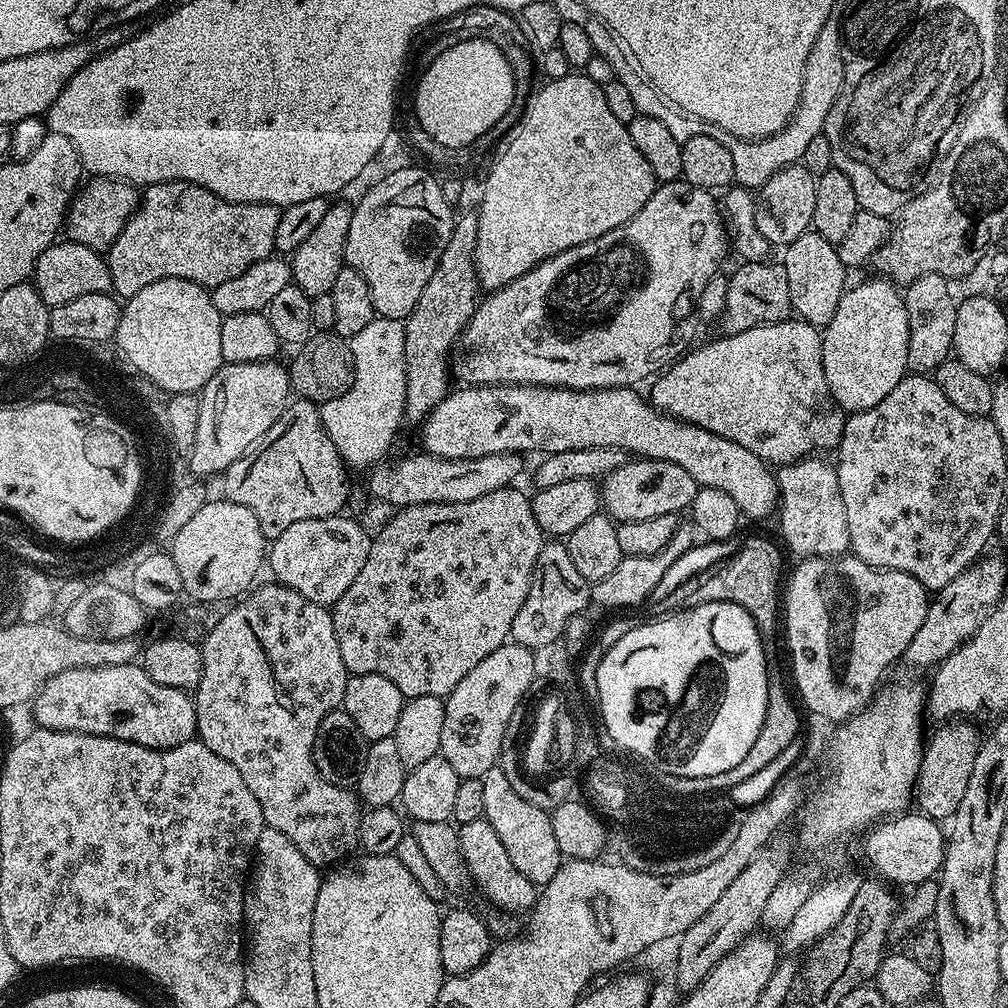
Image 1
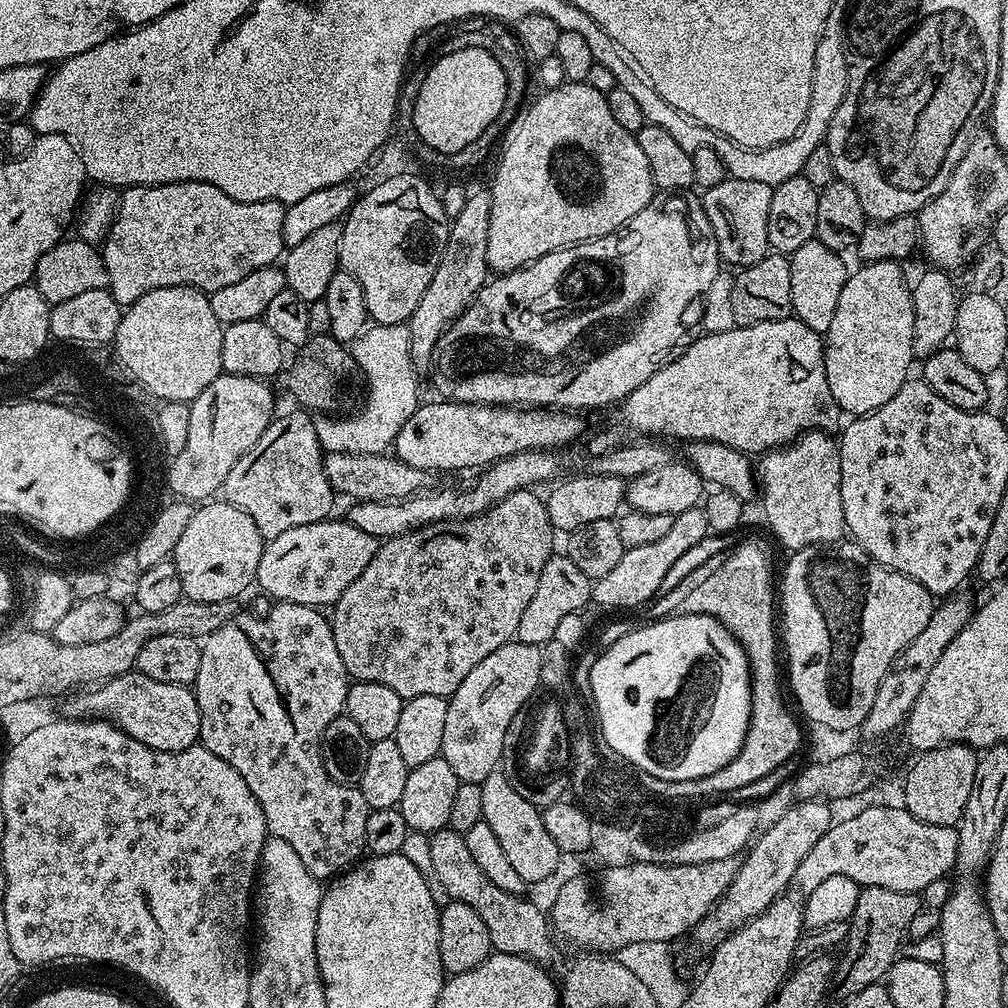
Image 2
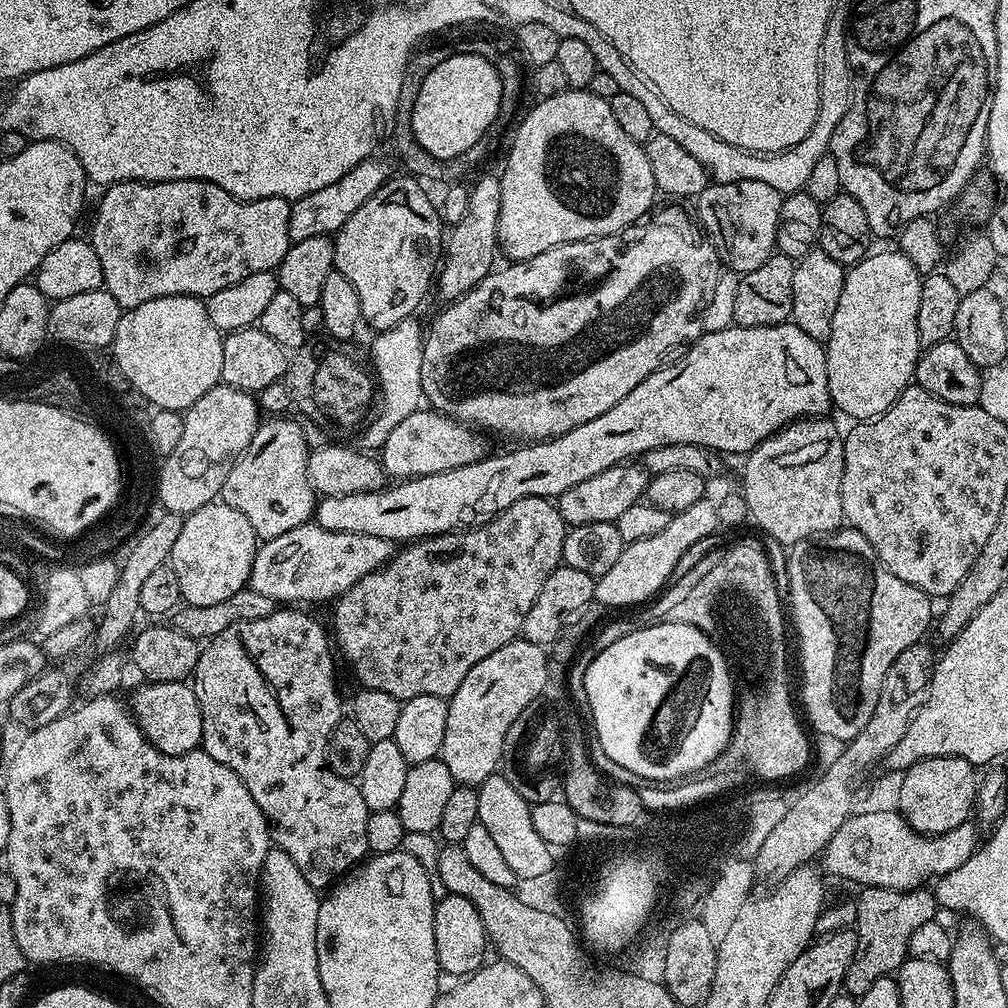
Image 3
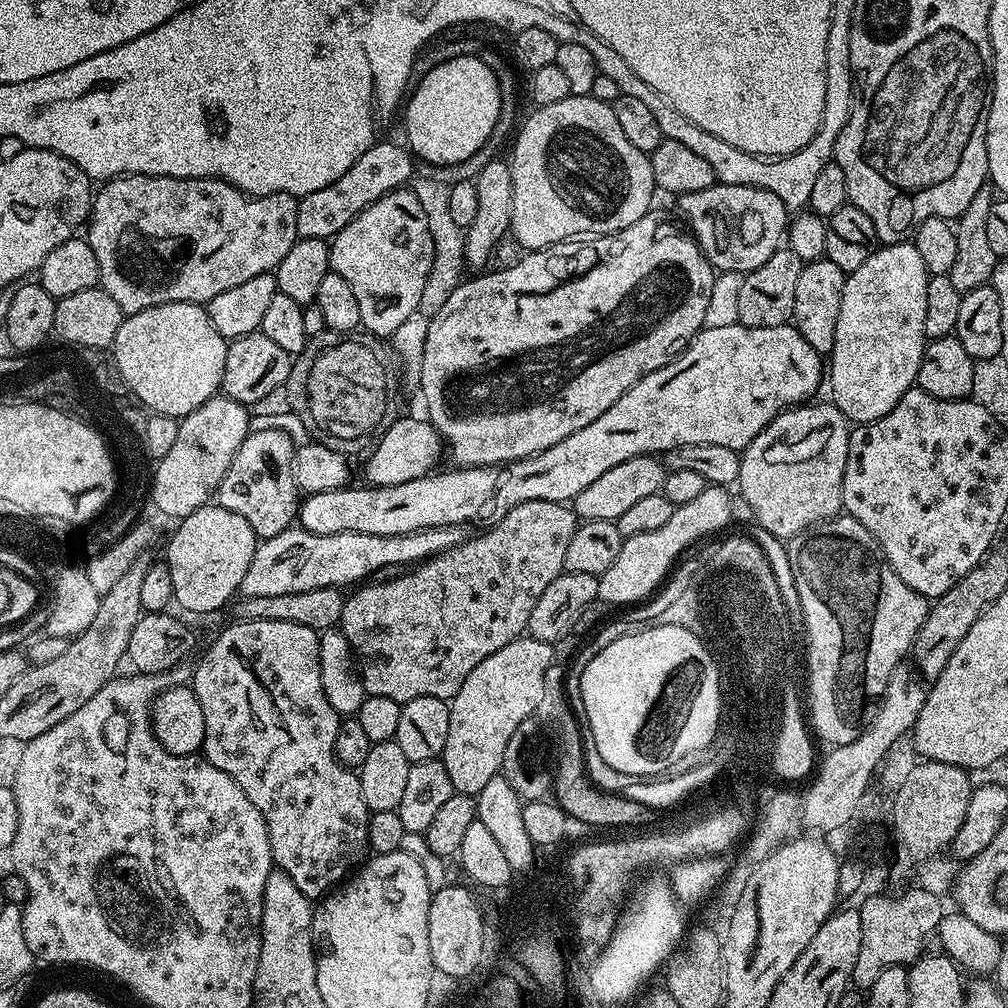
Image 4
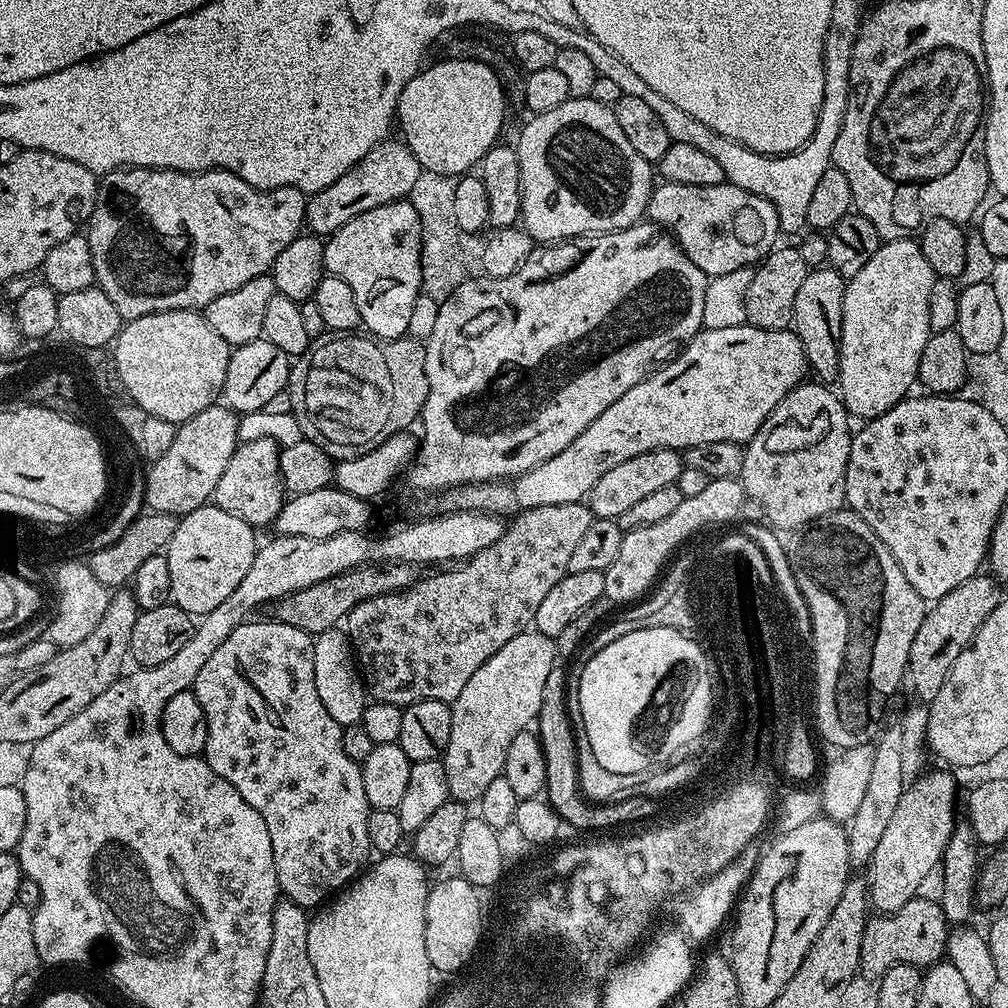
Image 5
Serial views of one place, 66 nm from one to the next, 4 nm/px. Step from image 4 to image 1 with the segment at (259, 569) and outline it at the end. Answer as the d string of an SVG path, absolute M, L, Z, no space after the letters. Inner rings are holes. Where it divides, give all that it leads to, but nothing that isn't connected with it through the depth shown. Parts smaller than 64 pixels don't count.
M344 514L327 516L326 518L306 518L302 522L294 522L294 526L286 526L280 536L271 541L266 552L266 564L274 575L275 583L283 584L285 588L302 594L302 598L310 598L310 602L325 606L334 606L350 585L354 578L362 574L362 566L366 566L366 554L370 554L372 536L360 524L347 520Z

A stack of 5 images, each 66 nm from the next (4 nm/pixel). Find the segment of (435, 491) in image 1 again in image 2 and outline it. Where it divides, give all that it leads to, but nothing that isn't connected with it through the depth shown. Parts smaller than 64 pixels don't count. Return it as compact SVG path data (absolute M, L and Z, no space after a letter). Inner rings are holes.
M330 452L325 455L324 469L333 493L349 496L349 501L386 502L404 500L418 492L431 489L433 473L422 468L406 466L395 454L346 454Z

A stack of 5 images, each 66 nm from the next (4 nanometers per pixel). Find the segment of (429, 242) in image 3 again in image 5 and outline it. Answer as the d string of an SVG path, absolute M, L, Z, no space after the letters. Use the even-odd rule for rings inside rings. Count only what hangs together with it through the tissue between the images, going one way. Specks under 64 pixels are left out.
M408 198L366 210L324 240L325 273L342 278L354 290L360 323L377 341L391 342L409 335L410 310L422 295L420 249L420 220Z

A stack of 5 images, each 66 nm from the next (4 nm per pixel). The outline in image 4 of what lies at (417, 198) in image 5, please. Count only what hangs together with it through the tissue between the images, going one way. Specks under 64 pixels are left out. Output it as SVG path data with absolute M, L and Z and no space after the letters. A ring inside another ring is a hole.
M419 177L412 186L416 197L425 211L427 222L430 224L432 241L435 244L434 258L431 262L431 274L426 280L425 289L419 298L417 312L423 317L431 319L434 314L438 314L443 303L449 300L450 294L462 282L465 269L464 263L464 235L462 229L454 223L454 218L450 215L449 206L449 186L442 182L435 182L433 179Z

